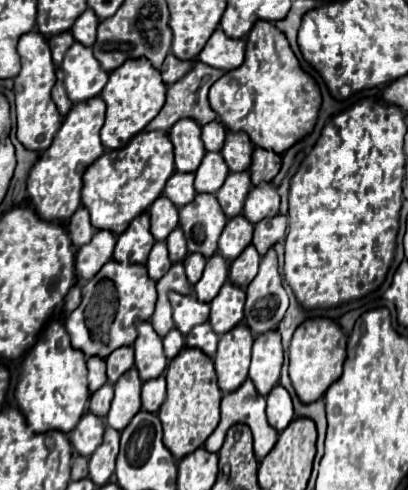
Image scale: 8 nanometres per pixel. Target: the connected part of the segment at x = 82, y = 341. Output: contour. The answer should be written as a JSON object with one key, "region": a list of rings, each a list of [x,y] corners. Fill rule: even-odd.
{"region":[[[110,260],[102,270],[82,288],[82,304],[68,316],[66,330],[72,346],[84,352],[86,358],[110,356],[116,348],[132,346],[138,332],[136,322],[148,320],[156,304],[156,284],[142,264],[122,264]]]}

